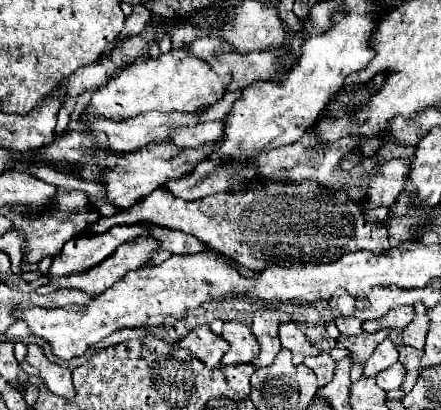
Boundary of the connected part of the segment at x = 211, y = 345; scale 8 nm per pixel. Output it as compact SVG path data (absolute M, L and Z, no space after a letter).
M195 326L179 340L179 346L187 348L195 358L203 360L211 368L219 366L223 354L229 350L229 342L219 334L213 334L209 326Z

